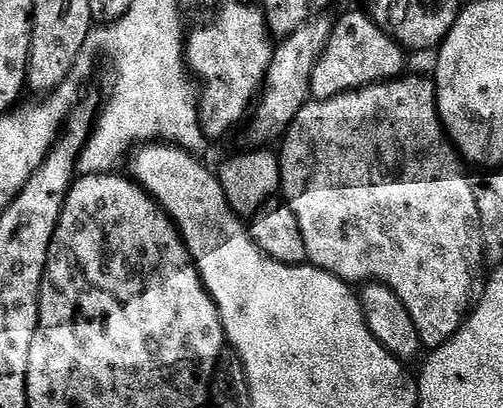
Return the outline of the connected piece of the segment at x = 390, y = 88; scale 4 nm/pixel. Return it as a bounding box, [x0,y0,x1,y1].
[279,78,487,350]

